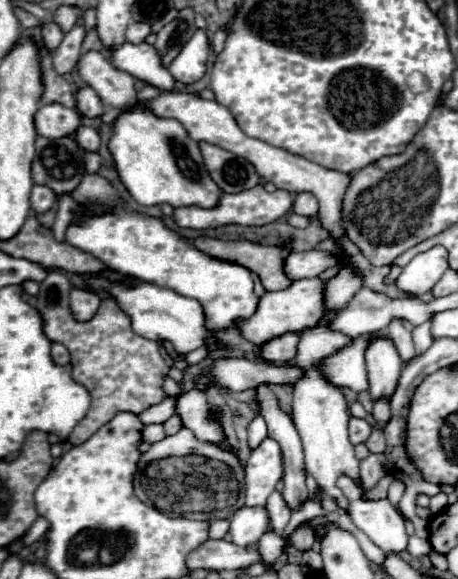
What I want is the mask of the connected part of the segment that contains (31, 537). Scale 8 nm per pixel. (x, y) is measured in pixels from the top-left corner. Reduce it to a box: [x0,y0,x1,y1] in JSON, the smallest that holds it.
[22,517,48,549]

